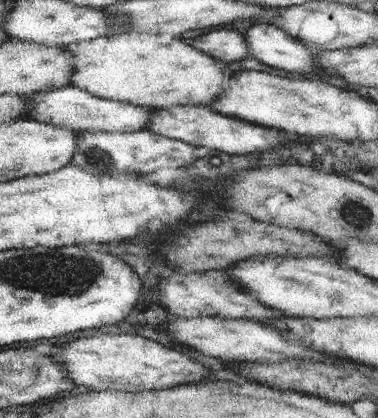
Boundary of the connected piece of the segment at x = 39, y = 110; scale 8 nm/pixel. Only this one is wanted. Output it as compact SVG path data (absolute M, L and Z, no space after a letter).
M72 84L70 87L54 89L45 93L30 96L27 117L32 120L68 127L78 134L86 131L116 132L138 131L147 128L150 122L150 110L130 103L111 101L97 96Z

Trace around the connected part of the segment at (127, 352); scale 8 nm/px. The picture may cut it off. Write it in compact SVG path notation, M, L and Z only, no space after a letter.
M101 334L78 338L54 348L56 360L62 361L76 385L92 391L128 391L169 389L181 384L198 383L208 378L210 372L172 348L156 341L135 335Z

